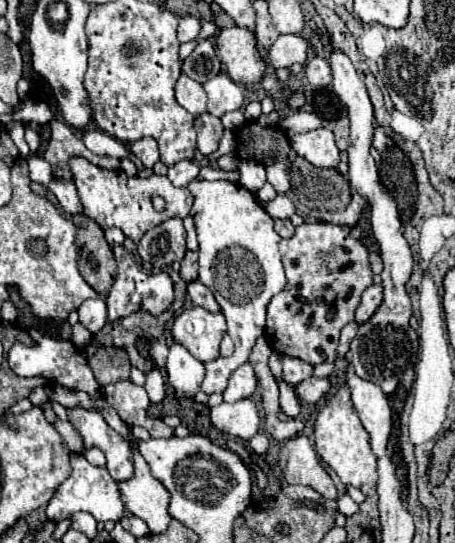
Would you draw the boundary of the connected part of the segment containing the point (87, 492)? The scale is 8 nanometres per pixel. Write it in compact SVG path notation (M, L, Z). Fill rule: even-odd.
M76 453L70 455L70 467L72 467L70 477L66 477L66 481L56 489L54 497L50 499L50 503L46 507L46 515L50 521L56 523L62 519L68 519L72 513L78 513L78 511L86 511L86 513L94 515L100 523L120 521L122 517L130 515L122 501L118 483L108 475L108 471L104 467L94 467L82 455L76 455Z

